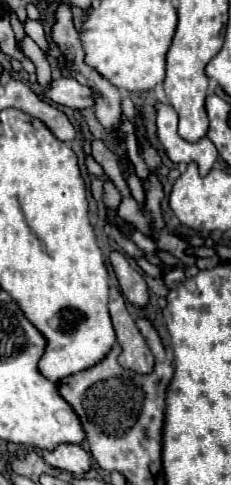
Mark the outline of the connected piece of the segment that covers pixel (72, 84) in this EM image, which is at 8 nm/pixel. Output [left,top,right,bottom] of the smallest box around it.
[45,77,93,109]

